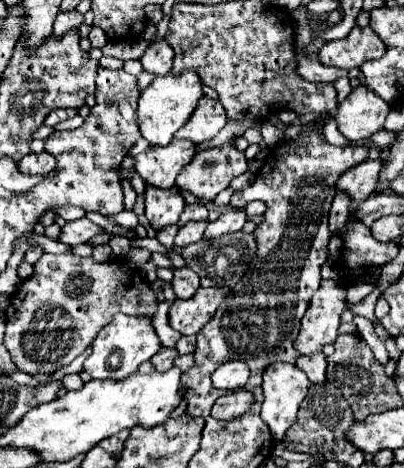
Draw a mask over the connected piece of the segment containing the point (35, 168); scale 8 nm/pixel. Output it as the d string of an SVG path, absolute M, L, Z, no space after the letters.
M41 152L41 154L29 154L23 160L19 160L21 164L19 170L23 174L47 174L55 168L55 158L49 152Z

